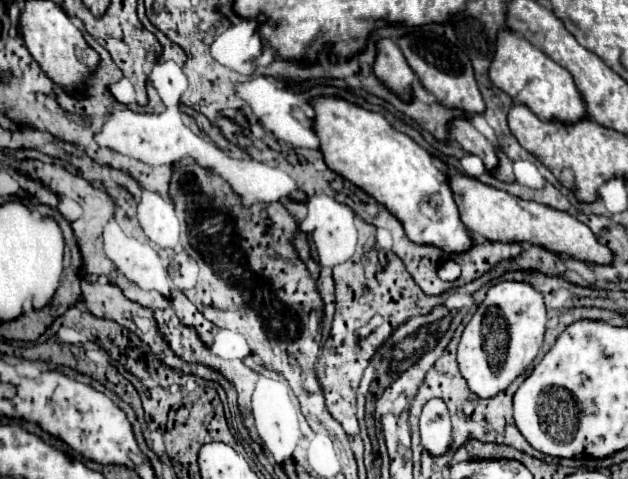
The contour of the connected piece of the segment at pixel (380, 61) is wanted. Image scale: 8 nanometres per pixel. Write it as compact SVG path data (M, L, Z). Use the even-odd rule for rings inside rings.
M382 38L376 42L374 74L402 100L410 98L410 88L416 80L416 74L410 70L404 54L390 38Z

